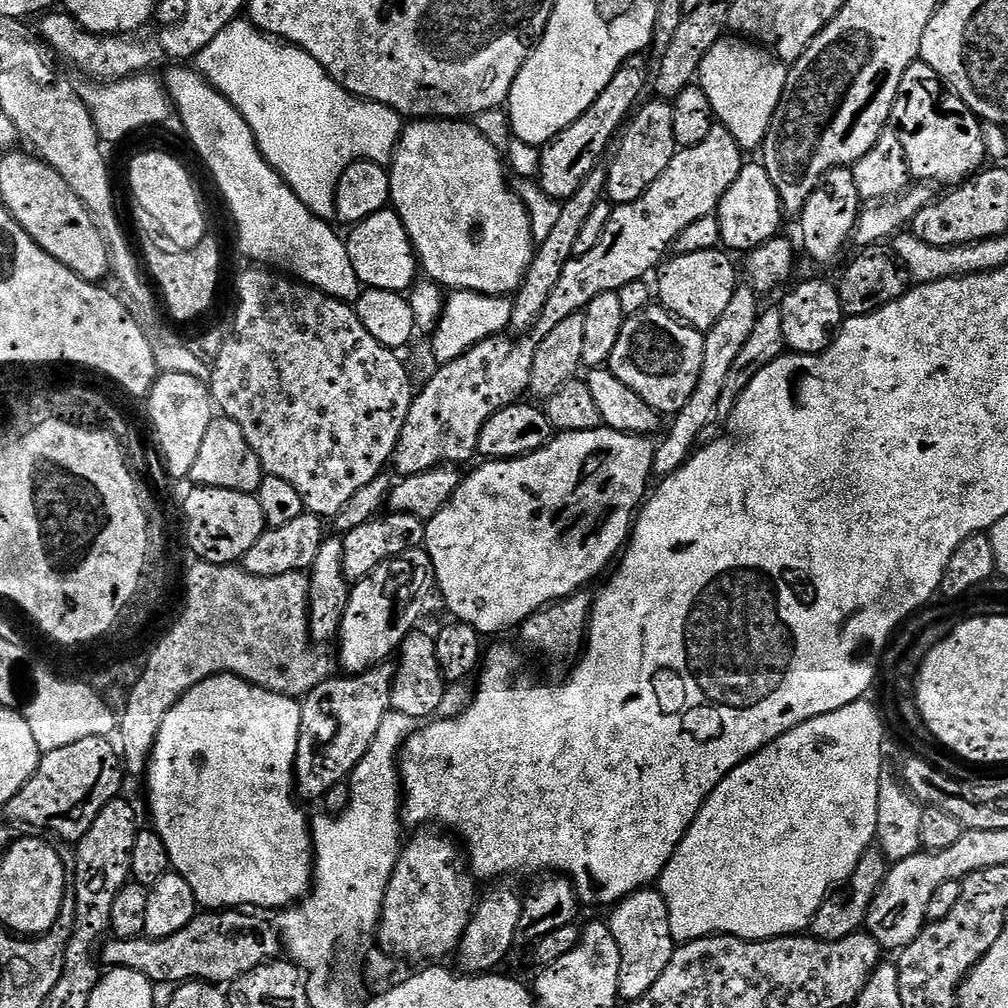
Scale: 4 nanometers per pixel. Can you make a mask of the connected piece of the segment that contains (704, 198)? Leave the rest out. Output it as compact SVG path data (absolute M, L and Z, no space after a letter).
M714 126L706 142L679 149L670 166L658 174L658 182L654 182L642 198L615 205L598 246L594 246L590 254L582 254L566 262L566 270L562 270L562 278L558 278L558 286L554 286L550 302L546 302L541 312L535 335L545 336L558 326L558 322L562 322L562 318L583 313L584 307L598 298L598 294L619 292L626 282L645 279L649 275L647 272L652 267L655 269L669 255L672 243L682 230L686 230L686 226L690 226L690 222L713 215L720 207L722 194L730 190L734 178L738 178L740 173L740 155L742 149L734 134L722 126Z

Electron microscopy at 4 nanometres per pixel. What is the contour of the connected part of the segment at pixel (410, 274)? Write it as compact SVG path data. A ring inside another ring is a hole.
M385 210L374 214L355 225L349 232L352 233L349 236L347 234L346 243L350 262L353 263L361 285L404 294L417 283L415 282L416 272L418 276L416 251L412 249L412 243L406 234L406 226L402 226L397 212Z

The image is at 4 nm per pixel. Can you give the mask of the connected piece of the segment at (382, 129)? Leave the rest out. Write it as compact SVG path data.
M247 18L232 20L210 46L198 53L194 67L240 111L242 118L246 118L265 162L278 172L305 206L324 221L335 217L336 187L349 166L358 160L387 165L396 152L402 131L399 112L384 104L373 104L371 100L353 96L329 76L309 52L261 32Z

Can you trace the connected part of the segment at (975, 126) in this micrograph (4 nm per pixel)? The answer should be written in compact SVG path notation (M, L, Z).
M911 64L902 74L898 98L892 111L895 131L906 150L908 171L917 181L929 185L959 186L972 179L985 167L986 146L980 130L981 121L970 111L956 93L946 90L928 64Z

